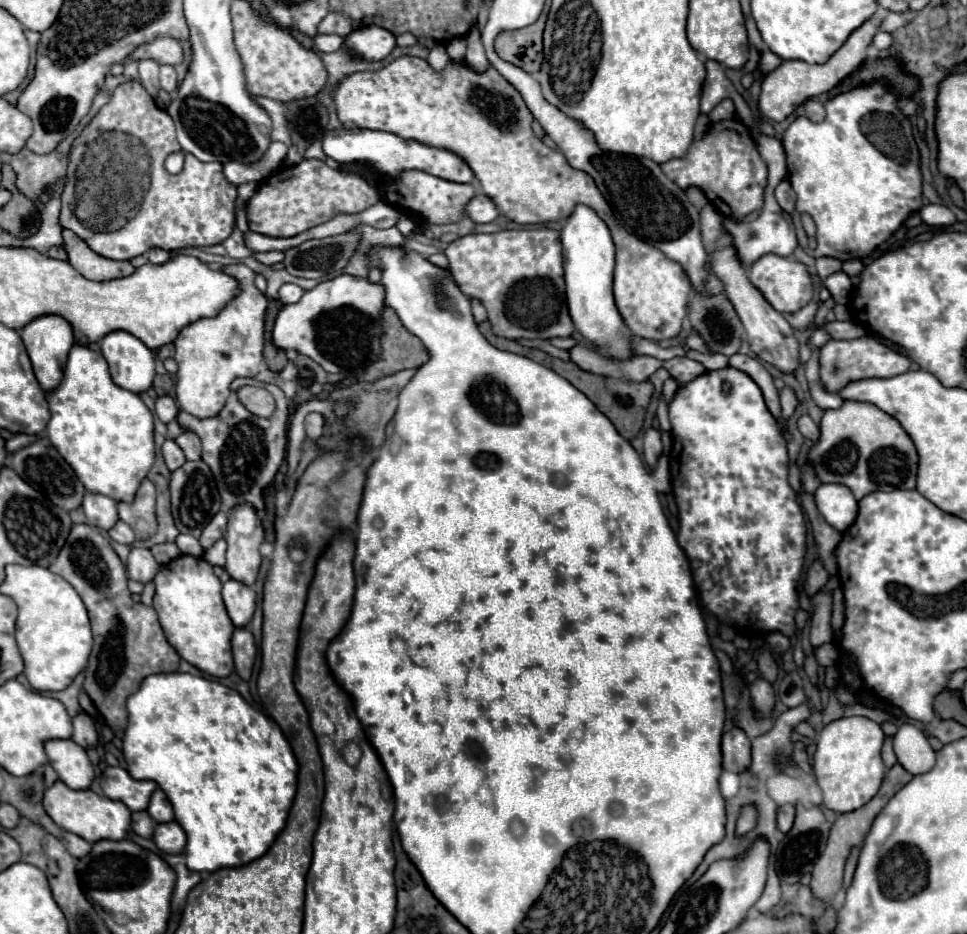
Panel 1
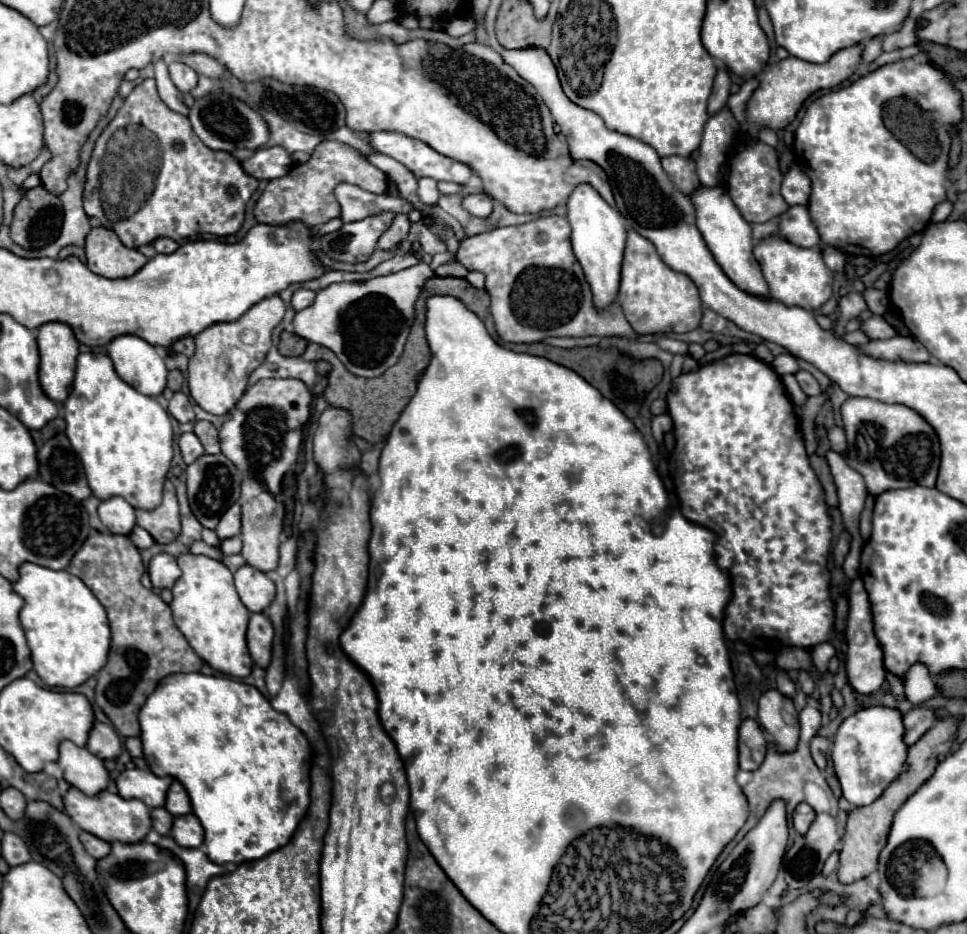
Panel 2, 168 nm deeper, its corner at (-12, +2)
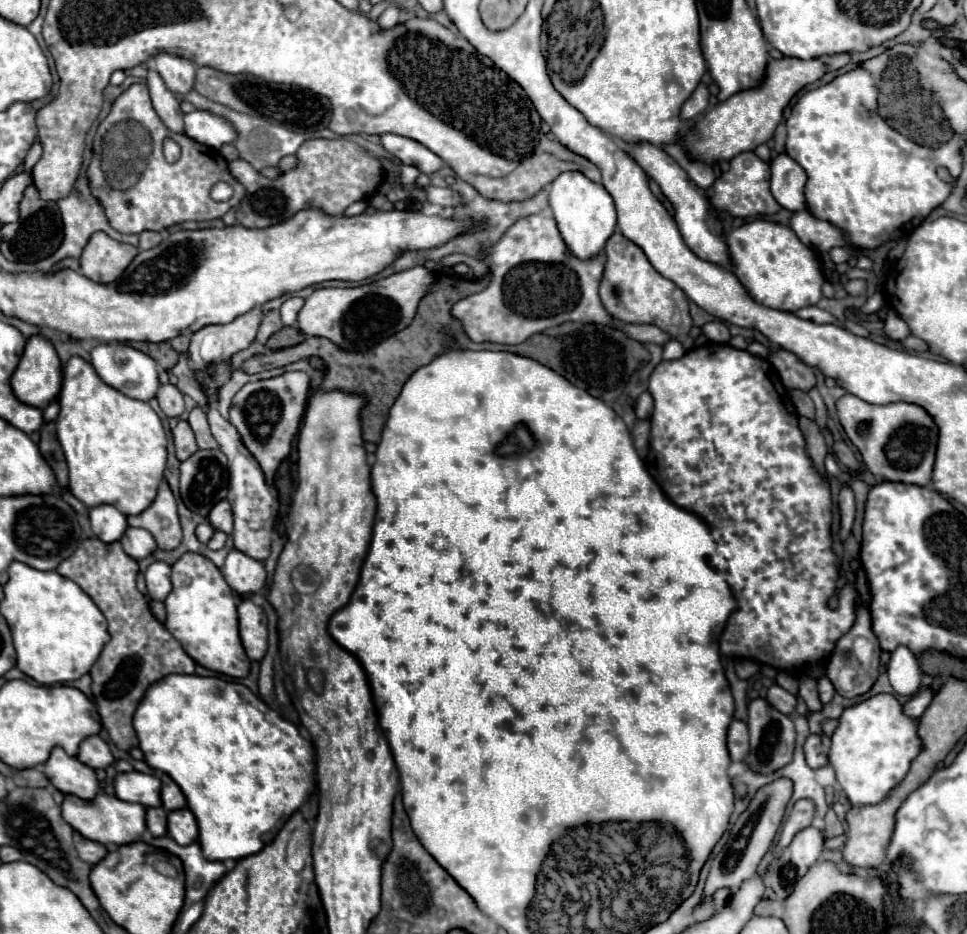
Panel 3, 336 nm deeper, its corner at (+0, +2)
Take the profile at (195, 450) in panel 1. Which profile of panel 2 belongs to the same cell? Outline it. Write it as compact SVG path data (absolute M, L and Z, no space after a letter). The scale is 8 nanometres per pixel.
M196 421L194 425L194 435L200 439L204 453L220 453L220 443L218 443L218 429L208 423L208 421Z

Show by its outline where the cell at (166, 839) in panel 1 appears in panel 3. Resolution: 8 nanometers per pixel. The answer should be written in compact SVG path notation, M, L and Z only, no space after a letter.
M188 807L168 813L168 835L182 845L194 843L198 839L198 823Z

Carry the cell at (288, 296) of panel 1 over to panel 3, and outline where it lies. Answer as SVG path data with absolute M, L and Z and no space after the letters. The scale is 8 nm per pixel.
M290 297L288 301L284 301L284 305L280 309L284 325L296 325L296 317L298 317L302 305L304 305L304 299L300 299L300 297Z

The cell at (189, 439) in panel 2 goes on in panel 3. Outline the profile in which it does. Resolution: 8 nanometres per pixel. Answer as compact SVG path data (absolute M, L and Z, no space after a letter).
M178 421L178 425L172 429L174 433L174 447L176 447L176 457L180 461L186 461L194 451L198 451L198 445L196 445L196 437L194 437L194 431L192 427L188 425L188 421Z

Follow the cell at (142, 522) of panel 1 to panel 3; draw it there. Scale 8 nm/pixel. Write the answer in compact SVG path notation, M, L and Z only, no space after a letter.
M166 481L160 483L154 503L140 515L128 517L128 525L150 531L158 543L158 549L176 549L182 541L182 527L178 519L178 505Z

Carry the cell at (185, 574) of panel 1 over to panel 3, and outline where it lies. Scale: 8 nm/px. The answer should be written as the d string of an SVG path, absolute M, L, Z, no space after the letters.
M184 553L172 565L172 593L166 599L166 629L182 643L182 649L202 667L242 679L250 673L250 659L238 635L238 611L232 589L220 569L198 553Z

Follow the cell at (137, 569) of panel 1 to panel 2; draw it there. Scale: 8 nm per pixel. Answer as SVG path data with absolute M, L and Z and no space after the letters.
M158 553L150 559L150 565L148 565L148 575L150 575L150 581L154 585L154 589L170 589L176 579L180 577L180 569L176 565L176 559L168 553Z

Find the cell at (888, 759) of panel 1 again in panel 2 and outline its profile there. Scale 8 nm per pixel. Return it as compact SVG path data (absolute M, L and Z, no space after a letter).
M912 709L904 715L904 743L910 747L914 745L932 725L934 725L934 713L930 709Z

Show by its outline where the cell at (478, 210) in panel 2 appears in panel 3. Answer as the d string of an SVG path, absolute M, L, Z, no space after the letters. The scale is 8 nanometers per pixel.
M426 185L422 187L422 191L426 193L428 203L434 205L442 205L442 207L454 207L460 203L460 195L456 191L452 191L450 187L434 187L434 185Z

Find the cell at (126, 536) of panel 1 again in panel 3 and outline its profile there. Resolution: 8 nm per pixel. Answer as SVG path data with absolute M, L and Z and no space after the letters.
M128 527L124 537L120 539L120 543L122 543L124 551L136 561L150 557L156 551L156 541L154 541L152 533L146 529L138 529L138 527Z

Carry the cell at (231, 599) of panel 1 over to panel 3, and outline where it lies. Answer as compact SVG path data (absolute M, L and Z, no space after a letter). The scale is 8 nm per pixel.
M232 549L224 563L224 579L236 593L260 593L266 585L266 569L258 559L248 557L246 553Z

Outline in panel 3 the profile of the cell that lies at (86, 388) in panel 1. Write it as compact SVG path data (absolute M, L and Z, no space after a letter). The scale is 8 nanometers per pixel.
M72 357L64 367L64 381L58 403L60 403L60 415L56 419L56 427L58 427L58 441L62 445L68 463L70 493L76 499L80 499L86 507L114 505L124 515L140 515L156 497L168 457L166 431L156 411L148 403L130 399L124 393L116 391L114 387L106 385L98 377L94 367L80 357Z

